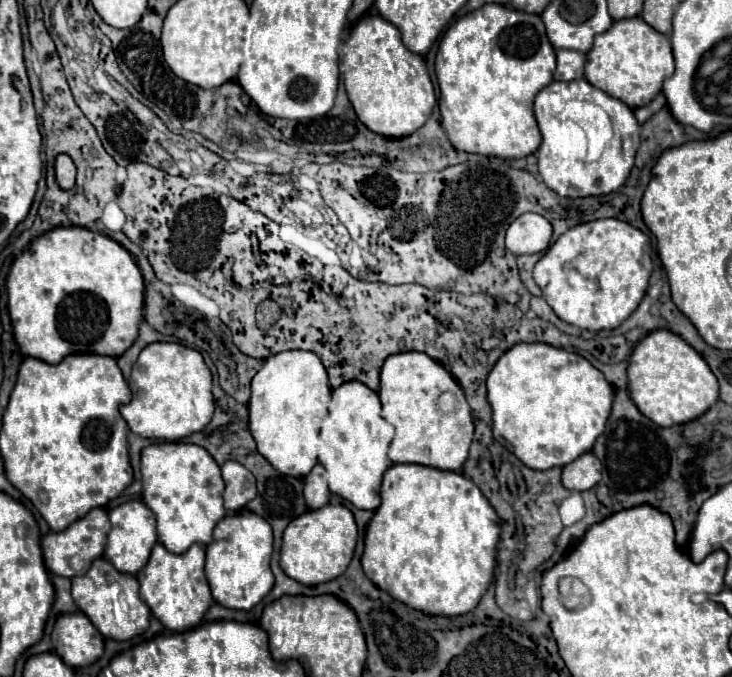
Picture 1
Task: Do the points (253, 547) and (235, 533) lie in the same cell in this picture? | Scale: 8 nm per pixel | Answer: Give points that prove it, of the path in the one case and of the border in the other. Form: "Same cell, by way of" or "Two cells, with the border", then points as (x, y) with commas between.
Same cell, by way of (243, 540)

